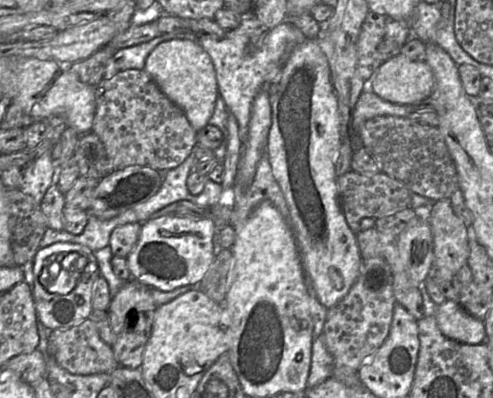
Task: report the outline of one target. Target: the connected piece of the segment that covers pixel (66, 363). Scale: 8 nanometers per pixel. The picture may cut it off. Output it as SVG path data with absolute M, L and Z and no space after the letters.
M90 319L69 329L51 331L49 342L51 344L51 355L57 364L70 374L111 374L119 366L112 347L102 341L95 323Z

